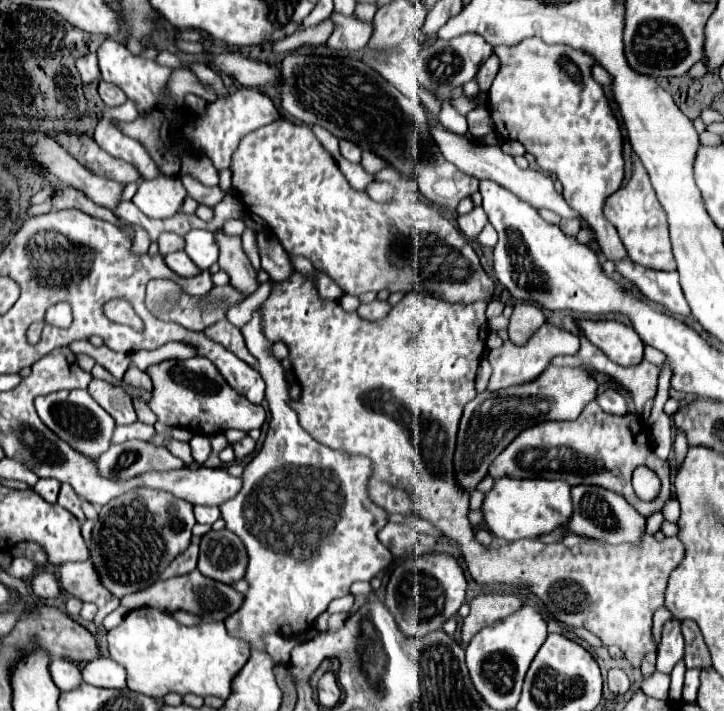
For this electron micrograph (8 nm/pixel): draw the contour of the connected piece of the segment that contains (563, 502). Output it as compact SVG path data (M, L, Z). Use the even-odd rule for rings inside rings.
M500 478L496 486L486 494L482 504L482 512L486 518L486 526L498 538L508 542L520 538L538 538L542 534L550 534L552 530L564 526L572 516L572 500L570 500L570 484L564 480L518 480L518 478Z

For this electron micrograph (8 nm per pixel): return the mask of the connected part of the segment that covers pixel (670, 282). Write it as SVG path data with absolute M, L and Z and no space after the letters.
M630 258L618 262L616 270L624 278L634 282L648 300L662 304L674 316L690 316L690 308L686 304L684 292L678 282L678 272L660 272L660 270L644 268L634 264Z

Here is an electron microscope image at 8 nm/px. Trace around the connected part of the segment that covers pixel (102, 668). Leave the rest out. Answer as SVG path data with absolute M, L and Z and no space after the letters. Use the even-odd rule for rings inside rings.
M110 658L86 662L82 668L82 678L98 688L126 688L126 670Z

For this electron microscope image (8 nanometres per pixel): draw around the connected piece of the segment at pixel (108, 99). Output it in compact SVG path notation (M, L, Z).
M100 80L98 94L100 94L100 98L104 100L106 106L122 106L128 100L126 94L118 86L114 86L110 82L104 82L104 80Z

